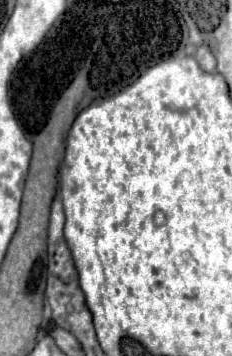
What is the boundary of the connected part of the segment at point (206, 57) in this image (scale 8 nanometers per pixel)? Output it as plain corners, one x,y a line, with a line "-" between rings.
199,46
195,58
199,60
199,64
201,64
201,68
203,68
205,72
213,72
213,70
215,70
215,56
213,56
213,52
209,50
209,46

